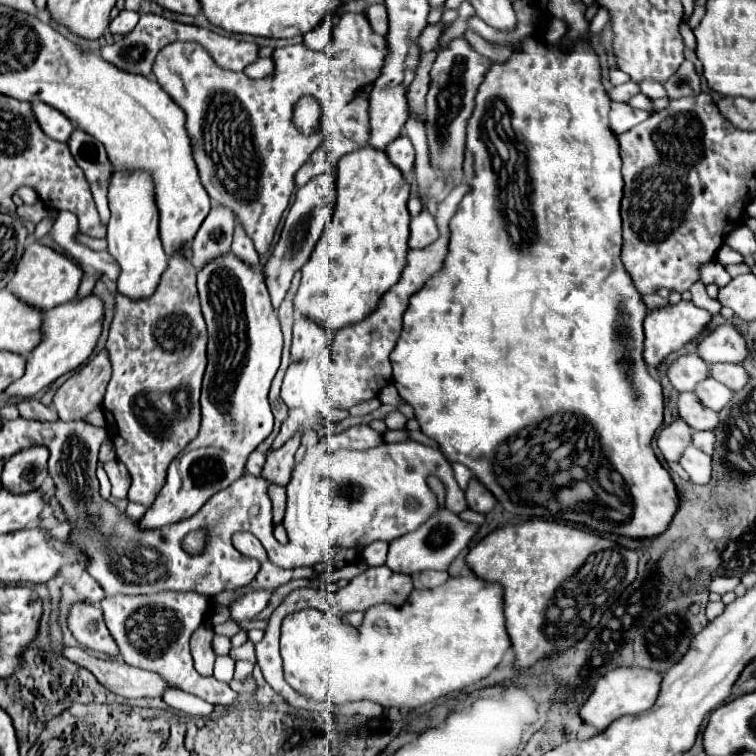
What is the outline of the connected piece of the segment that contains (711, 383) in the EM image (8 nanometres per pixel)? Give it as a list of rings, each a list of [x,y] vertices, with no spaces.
[[[709,377],[709,379],[701,381],[701,383],[695,387],[695,395],[699,397],[699,401],[701,401],[705,407],[709,407],[709,409],[713,409],[713,411],[721,411],[721,409],[731,401],[733,391],[727,389],[725,385],[721,385],[719,381],[715,381],[715,379]]]

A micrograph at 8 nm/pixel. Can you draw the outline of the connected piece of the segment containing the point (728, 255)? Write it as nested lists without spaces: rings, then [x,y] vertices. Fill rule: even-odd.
[[[723,245],[719,249],[719,253],[715,255],[715,259],[721,263],[721,265],[731,265],[731,263],[743,263],[743,255],[733,251],[729,245]]]

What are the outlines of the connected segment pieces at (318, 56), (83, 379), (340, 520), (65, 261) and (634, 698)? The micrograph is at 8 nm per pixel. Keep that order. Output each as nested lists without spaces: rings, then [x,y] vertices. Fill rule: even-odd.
[[[171,43],[157,55],[153,75],[187,115],[187,131],[191,137],[193,157],[201,175],[201,183],[207,189],[209,197],[221,205],[227,205],[237,215],[247,235],[253,239],[259,257],[263,257],[269,251],[281,215],[289,205],[291,193],[295,189],[295,173],[329,133],[325,119],[335,117],[335,113],[345,105],[331,59],[323,51],[307,49],[303,43],[287,45],[275,49],[275,75],[255,81],[245,73],[221,69],[197,43]],[[305,95],[311,95],[321,103],[321,127],[319,133],[313,133],[311,137],[299,133],[293,123],[295,103]]]
[[[101,351],[89,359],[77,373],[73,373],[53,395],[53,405],[63,421],[79,421],[103,401],[105,387],[111,377],[111,363]]]
[[[355,425],[339,434],[324,437],[316,446],[308,448],[301,462],[295,464],[293,479],[286,487],[287,503],[282,524],[287,531],[288,547],[293,547],[295,551],[305,551],[307,553],[305,557],[311,559],[293,560],[294,568],[313,567],[315,563],[325,561],[325,557],[339,547],[363,549],[373,541],[393,541],[395,537],[403,537],[403,533],[411,533],[419,529],[423,521],[427,521],[439,511],[439,503],[431,493],[431,489],[427,487],[429,475],[435,475],[445,483],[447,511],[461,513],[467,509],[465,493],[459,489],[453,477],[453,467],[437,447],[427,447],[411,439],[399,443],[381,443],[381,445],[379,443],[381,443],[381,435],[377,431],[373,431],[369,425]]]
[[[31,243],[25,249],[25,253],[17,265],[15,277],[9,281],[7,289],[11,293],[15,293],[19,299],[23,299],[25,303],[29,303],[41,311],[49,311],[51,307],[57,307],[61,303],[75,299],[81,279],[83,279],[81,267],[75,261],[71,261],[67,255],[57,253],[55,249],[51,249],[47,245]]]
[[[619,667],[613,669],[611,673],[603,675],[597,683],[585,705],[581,707],[579,715],[583,723],[593,725],[595,729],[603,731],[607,729],[615,719],[629,715],[629,713],[643,713],[651,709],[659,695],[659,685],[661,685],[661,673],[655,673],[653,669],[643,669],[643,667]]]

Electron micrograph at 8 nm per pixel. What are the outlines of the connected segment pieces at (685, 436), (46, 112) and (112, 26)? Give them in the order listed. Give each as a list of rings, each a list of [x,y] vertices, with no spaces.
[[[681,419],[663,427],[657,435],[657,447],[667,461],[679,461],[683,449],[691,443],[691,427]]]
[[[31,103],[31,109],[35,113],[35,121],[39,121],[39,127],[43,129],[43,133],[47,133],[47,137],[55,139],[55,141],[67,141],[69,135],[73,133],[73,123],[59,113],[57,109],[45,105],[45,103]]]
[[[121,11],[109,23],[109,33],[111,35],[127,35],[127,33],[131,33],[131,29],[135,29],[137,21],[139,21],[139,13],[137,11]]]

